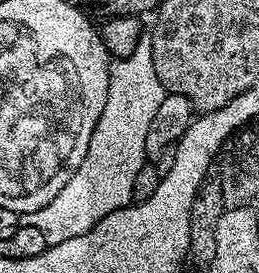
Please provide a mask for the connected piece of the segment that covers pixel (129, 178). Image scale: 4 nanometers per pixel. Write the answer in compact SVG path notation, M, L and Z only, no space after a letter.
M148 39L141 40L131 55L116 58L110 64L107 103L103 103L103 115L99 115L99 123L91 131L91 143L87 143L83 163L79 163L75 175L67 179L63 191L47 207L24 214L24 224L37 228L46 246L91 231L111 211L119 211L133 201L135 175L147 164L147 127L151 127L151 119L155 119L155 111L159 111L166 92L159 75L155 75L153 48Z

